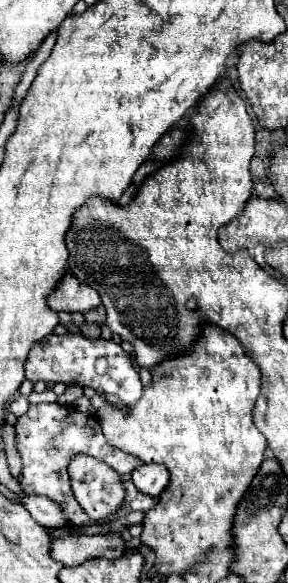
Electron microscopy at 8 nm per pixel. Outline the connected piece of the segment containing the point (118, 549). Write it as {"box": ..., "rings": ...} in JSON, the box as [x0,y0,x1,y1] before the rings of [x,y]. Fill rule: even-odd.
{"box":[52,533,126,567],"rings":[[[102,533],[94,537],[72,535],[68,541],[52,541],[52,557],[66,567],[76,567],[86,559],[106,557],[116,559],[126,553],[126,543],[120,533]]]}

